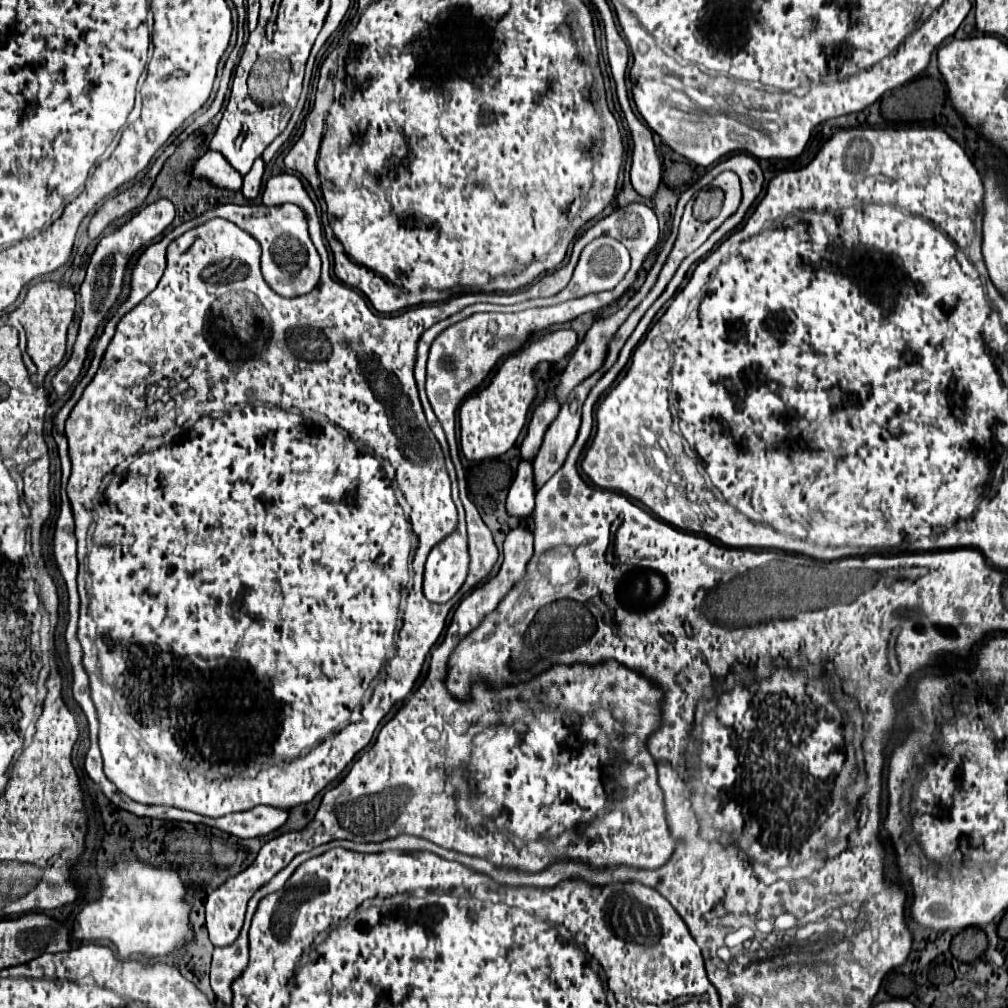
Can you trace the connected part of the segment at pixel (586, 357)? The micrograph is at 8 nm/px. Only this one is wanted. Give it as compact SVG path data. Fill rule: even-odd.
M657 258L657 262L653 264L653 268L647 272L647 278L645 278L645 282L643 282L643 286L629 298L629 302L621 308L621 310L617 310L615 314L611 314L611 316L601 316L601 318L597 318L593 324L591 324L591 328L587 330L587 334L585 334L585 338L575 346L575 350L571 352L571 358L569 358L569 364L567 364L567 368L563 370L563 376L561 376L561 384L559 384L559 402L563 402L565 398L567 398L567 394L575 388L575 384L579 384L581 380L585 380L589 374L593 374L601 364L603 364L603 360L605 360L605 354L607 354L607 342L609 342L609 338L617 332L617 328L625 322L625 318L639 306L639 302L641 302L641 296L643 294L647 294L649 290L651 290L651 286L653 286L653 282L657 280L657 274L659 274L659 270L661 270L661 264L663 264L663 260L665 258Z

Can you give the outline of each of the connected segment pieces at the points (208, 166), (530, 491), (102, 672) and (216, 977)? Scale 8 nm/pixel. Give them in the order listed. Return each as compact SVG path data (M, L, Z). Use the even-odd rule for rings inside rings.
M205 152L195 168L193 168L195 176L203 176L207 180L211 180L215 186L219 188L227 188L227 190L239 190L243 184L243 176L223 158L223 154L219 152Z
M521 460L517 468L517 476L509 488L507 496L507 512L517 518L525 518L533 512L535 506L535 480L533 480L533 464L529 460Z
M277 174L277 176L271 176L267 180L264 188L262 203L266 206L292 203L297 204L305 212L307 222L309 222L311 240L313 240L317 252L319 252L321 260L323 260L323 270L321 270L319 284L305 296L283 298L283 296L275 294L271 290L271 286L267 286L267 282L265 282L265 278L261 274L261 266L259 266L261 246L259 246L259 242L255 238L251 238L247 232L243 232L233 222L227 222L223 218L213 218L213 220L207 220L201 226L191 228L189 232L175 238L167 246L167 268L165 268L165 274L163 274L161 282L157 284L157 288L141 304L137 304L133 310L129 310L119 320L119 324L115 328L115 336L111 338L111 342L109 342L109 346L107 346L107 350L103 354L103 362L99 364L99 370L97 370L95 378L87 384L87 388L83 390L79 402L75 404L75 408L71 410L71 414L69 414L67 422L65 422L65 436L69 440L69 458L71 458L71 476L69 476L66 491L74 516L74 534L77 539L79 563L77 587L80 608L77 637L81 648L83 648L83 668L87 670L89 676L91 700L93 700L93 704L97 708L99 748L101 748L101 754L103 754L105 774L117 786L119 792L123 792L125 796L129 796L135 802L175 806L175 808L197 812L197 814L211 816L211 818L219 818L223 814L233 814L233 812L245 812L245 810L251 810L251 808L255 808L259 804L279 806L279 808L289 810L289 808L293 808L297 804L311 802L331 780L335 780L343 772L343 768L355 758L355 754L361 752L371 742L379 722L391 712L391 708L397 702L403 702L403 698L407 698L411 694L413 684L421 674L423 660L427 658L429 650L439 640L439 636L441 636L441 632L445 628L445 618L447 618L450 610L464 598L463 595L468 594L473 587L481 584L491 574L491 570L493 570L493 566L497 562L497 556L499 556L497 546L493 542L493 536L491 536L491 530L485 526L485 522L481 520L475 504L469 498L467 473L461 463L460 451L457 450L455 412L457 412L461 400L467 394L471 394L483 382L483 378L491 372L491 368L495 366L495 362L499 358L519 350L531 332L545 330L551 324L569 322L569 320L573 320L573 318L577 318L577 316L581 316L585 312L595 312L595 310L619 300L627 292L627 288L633 284L633 280L637 276L637 270L641 268L645 256L659 242L659 226L657 226L657 216L655 216L653 208L643 204L643 202L633 202L633 204L627 204L623 208L613 210L609 216L601 218L591 228L587 228L577 238L577 242L573 246L575 252L571 254L567 266L543 276L541 280L529 284L521 292L515 292L515 294L463 294L463 296L449 298L449 300L445 300L441 304L425 304L425 306L409 308L409 310L399 312L395 316L393 314L373 314L361 294L357 294L353 288L347 288L345 284L335 282L331 278L331 274L329 274L329 254L327 254L327 248L325 248L325 242L323 242L321 222L319 222L315 204L311 202L309 194L305 192L301 180L295 174ZM603 234L607 234L611 238L617 238L631 252L631 270L625 274L623 282L619 286L615 286L613 290L599 292L599 294L587 294L583 298L573 298L573 300L567 300L567 302L561 302L561 304L555 304L555 306L529 308L529 310L515 312L515 314L479 312L479 314L473 314L473 316L449 326L431 344L429 360L427 360L426 366L425 388L433 412L437 416L437 420L441 422L445 436L447 436L451 460L453 460L456 470L459 496L465 510L468 550L469 554L471 554L469 576L467 576L459 592L447 604L433 604L423 594L422 583L425 562L431 548L435 544L439 544L441 540L445 540L455 530L455 526L457 526L457 510L455 510L455 504L451 500L451 482L449 482L449 476L447 476L441 446L437 438L433 436L433 432L431 432L427 420L425 420L423 410L415 412L415 408L413 408L413 406L421 406L419 394L417 394L417 384L415 384L415 378L413 378L417 340L423 334L423 330L427 330L431 324L435 324L435 322L439 322L443 318L449 318L451 314L459 312L463 306L469 306L469 304L475 304L475 302L515 304L515 302L521 302L521 300L527 300L527 298L553 296L553 294L561 292L571 280L573 268L577 264L577 258L579 258L579 252L583 250L583 246L587 242L591 242L593 238L603 236ZM229 290L249 290L249 292L253 292L261 300L263 308L267 310L267 314L271 318L271 338L269 338L265 350L261 354L257 354L255 358L247 360L247 366L241 366L241 368L231 368L231 364L219 352L215 352L209 346L203 332L205 316L207 316L211 304L219 298L219 294L225 294ZM135 402L139 402L139 410L147 410L147 414L151 414L151 410L169 410L171 416L175 416L177 422L173 424L169 420L169 426L165 426L165 430L175 430L171 426L179 426L179 434L175 434L167 442L159 444L157 448L151 448L151 450L145 450L145 452L137 454L141 450L141 446L155 434L153 434L153 426L149 426L149 424L153 424L153 416L151 416L151 422L149 422L149 416L143 416L139 410L131 410L131 406L135 406ZM189 402L195 402L191 412L199 412L201 416L211 414L211 418L205 418L205 420L193 422L193 424L185 424L189 420L189 414L187 414L187 410L191 408ZM127 458L131 458L131 460L129 460L125 472L113 474L107 488L105 488L105 492L103 492L105 502L101 504L99 518L95 522L95 532L93 532L93 530L89 529L94 522L89 506L94 504L94 500L98 497L99 484L101 484L105 474L113 472ZM121 676L129 676L129 680L133 680L133 682L123 684L123 688L121 688L121 684L119 684ZM305 748L311 748L309 754L307 754L307 760L297 760Z
M245 918L245 926L235 940L235 944L227 948L215 948L213 952L213 964L211 964L211 988L215 996L225 1004L231 1006L233 1002L233 990L231 984L243 974L247 960L249 960L249 948L247 948L247 930L249 930L251 918Z

